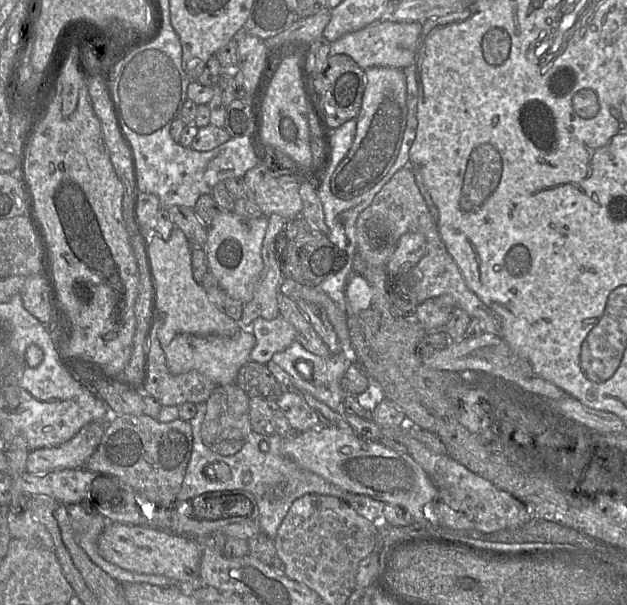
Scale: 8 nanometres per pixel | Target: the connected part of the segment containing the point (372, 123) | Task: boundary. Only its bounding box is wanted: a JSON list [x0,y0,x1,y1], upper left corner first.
[330,67,407,200]

